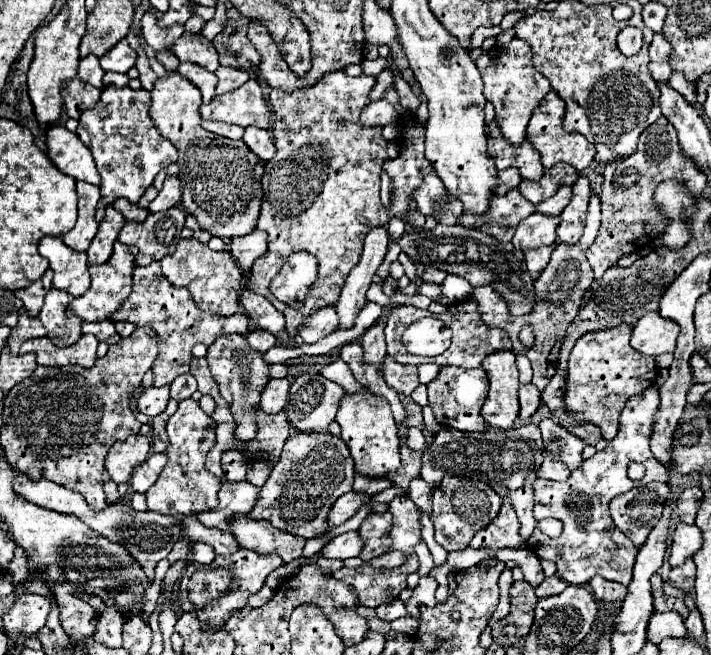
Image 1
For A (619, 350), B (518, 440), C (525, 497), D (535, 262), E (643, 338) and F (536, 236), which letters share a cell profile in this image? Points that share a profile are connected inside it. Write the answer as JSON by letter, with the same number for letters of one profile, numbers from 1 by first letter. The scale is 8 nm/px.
{"A":1,"B":2,"C":2,"D":3,"E":4,"F":5}

